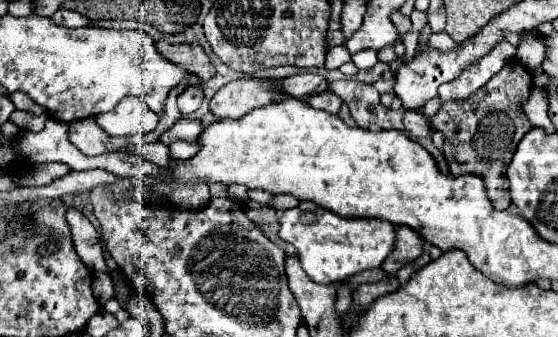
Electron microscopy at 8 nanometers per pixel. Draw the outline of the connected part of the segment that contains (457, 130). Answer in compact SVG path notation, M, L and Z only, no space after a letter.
M510 60L486 86L482 86L482 90L466 100L442 104L438 114L432 118L432 128L444 134L444 158L450 174L480 176L496 210L506 210L512 204L506 170L516 146L532 128L530 120L522 114L522 110L518 110L518 98L522 98L530 86L530 72L518 60Z

